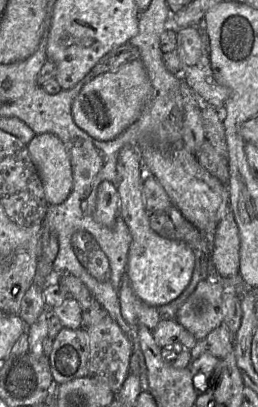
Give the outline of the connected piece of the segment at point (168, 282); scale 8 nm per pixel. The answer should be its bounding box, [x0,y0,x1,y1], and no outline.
[116,146,195,306]

